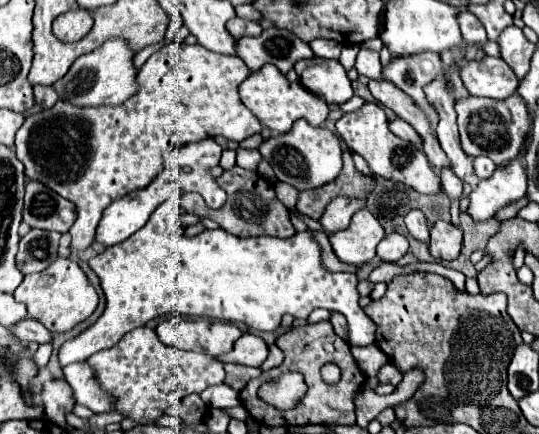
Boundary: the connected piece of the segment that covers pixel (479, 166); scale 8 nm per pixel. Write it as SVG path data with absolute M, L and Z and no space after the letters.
M478 156L478 158L474 158L474 170L476 170L476 176L478 176L480 180L490 178L492 172L494 172L494 168L496 168L496 164L494 164L488 156Z

